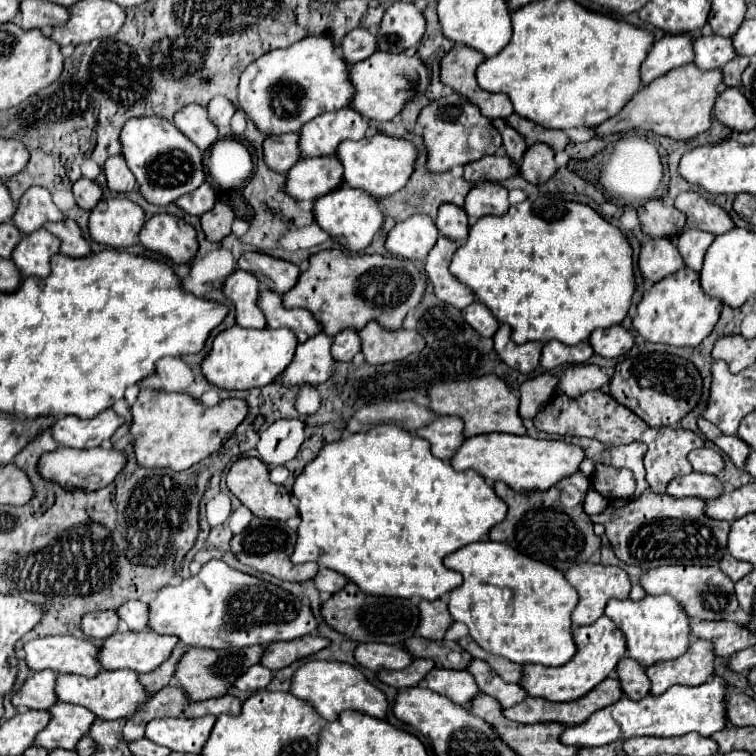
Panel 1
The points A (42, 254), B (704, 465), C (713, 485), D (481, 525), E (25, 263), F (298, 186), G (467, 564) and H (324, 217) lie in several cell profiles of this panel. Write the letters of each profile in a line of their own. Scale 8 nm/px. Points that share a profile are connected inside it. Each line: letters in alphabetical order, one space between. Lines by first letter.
A E
B
C
D
F
G
H

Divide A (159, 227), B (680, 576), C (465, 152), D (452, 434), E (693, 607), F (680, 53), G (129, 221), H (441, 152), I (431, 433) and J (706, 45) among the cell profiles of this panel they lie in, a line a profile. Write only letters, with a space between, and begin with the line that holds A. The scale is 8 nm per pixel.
A
B E
C H
D I
F
G
J

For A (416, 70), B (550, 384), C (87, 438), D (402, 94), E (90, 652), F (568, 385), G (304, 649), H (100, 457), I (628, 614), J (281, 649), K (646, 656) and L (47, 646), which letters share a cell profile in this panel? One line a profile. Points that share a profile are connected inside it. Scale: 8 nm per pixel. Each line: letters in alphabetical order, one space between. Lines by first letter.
A D
B
C
E L
F
G J
H
I K

